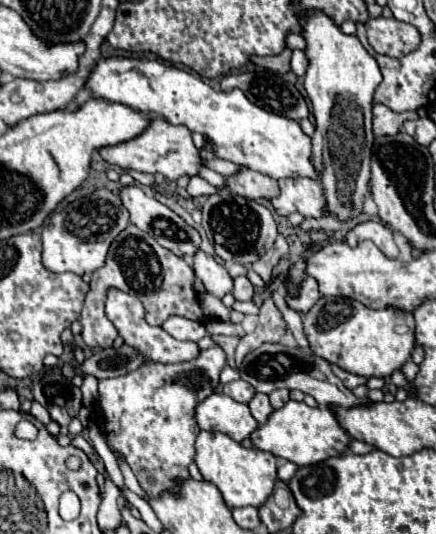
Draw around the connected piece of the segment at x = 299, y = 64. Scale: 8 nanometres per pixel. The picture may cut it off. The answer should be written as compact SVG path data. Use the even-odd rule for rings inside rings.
M293 50L293 56L291 56L291 70L297 74L297 76L305 76L305 70L309 66L309 60L305 56L303 50Z

